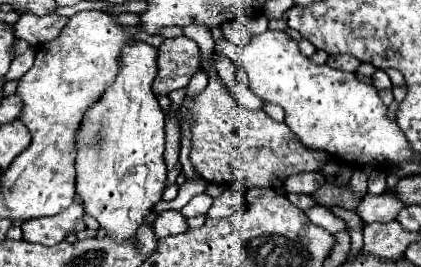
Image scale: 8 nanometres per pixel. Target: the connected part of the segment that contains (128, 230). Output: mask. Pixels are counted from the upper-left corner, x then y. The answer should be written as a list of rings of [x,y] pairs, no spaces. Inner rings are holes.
[[[148,43],[128,45],[120,59],[120,73],[112,87],[94,103],[78,131],[78,157],[76,157],[76,191],[84,199],[84,211],[98,219],[100,227],[108,231],[108,237],[116,241],[134,239],[144,217],[160,201],[166,183],[164,163],[164,111],[152,93],[152,81],[158,73],[156,47]]]

